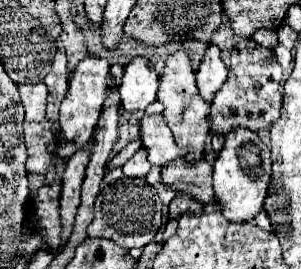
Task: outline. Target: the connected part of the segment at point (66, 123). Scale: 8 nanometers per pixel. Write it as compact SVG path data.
M88 54L84 60L78 62L76 70L70 74L68 82L68 94L60 104L60 126L66 140L76 142L76 146L86 144L90 140L92 128L98 122L98 116L102 112L102 104L108 94L108 70L110 62L98 54Z

